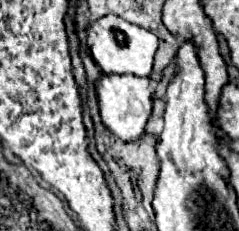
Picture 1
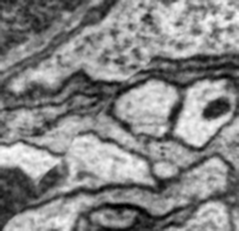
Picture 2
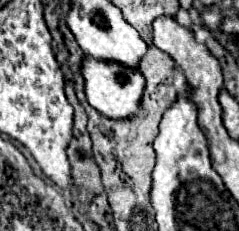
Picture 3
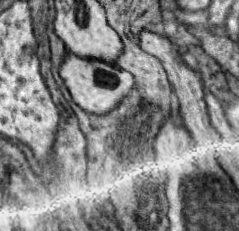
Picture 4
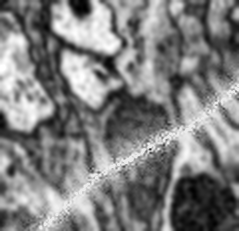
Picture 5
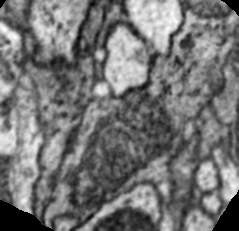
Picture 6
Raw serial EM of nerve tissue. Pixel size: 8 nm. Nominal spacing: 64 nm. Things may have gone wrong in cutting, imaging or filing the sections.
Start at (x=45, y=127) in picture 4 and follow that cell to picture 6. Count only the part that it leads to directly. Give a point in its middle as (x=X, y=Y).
(x=56, y=17)

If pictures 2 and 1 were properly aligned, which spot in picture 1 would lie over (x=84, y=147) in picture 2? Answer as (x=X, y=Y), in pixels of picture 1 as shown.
(x=168, y=154)

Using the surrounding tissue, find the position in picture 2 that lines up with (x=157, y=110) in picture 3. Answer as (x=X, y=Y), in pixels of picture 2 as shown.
(x=129, y=143)

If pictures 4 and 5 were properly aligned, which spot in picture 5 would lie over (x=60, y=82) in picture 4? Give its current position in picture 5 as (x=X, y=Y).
(x=63, y=81)

